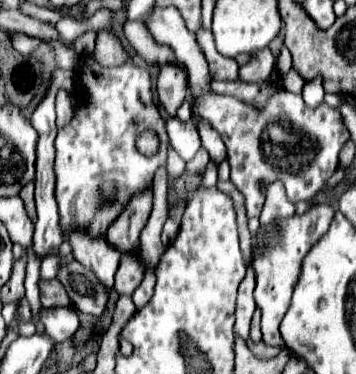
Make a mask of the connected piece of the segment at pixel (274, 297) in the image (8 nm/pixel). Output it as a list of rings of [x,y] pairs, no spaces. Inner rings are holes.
[[[316,205],[310,213],[306,213],[302,217],[294,215],[290,219],[282,219],[278,223],[278,231],[272,231],[270,235],[264,235],[266,229],[260,229],[256,233],[256,241],[266,239],[270,245],[266,255],[258,257],[258,261],[254,261],[254,265],[252,265],[256,271],[254,299],[256,299],[256,305],[262,309],[262,335],[264,335],[266,345],[284,347],[284,341],[280,337],[278,327],[280,327],[280,321],[282,321],[282,317],[290,305],[290,297],[294,291],[294,281],[298,281],[302,257],[326,233],[332,219],[334,219],[334,209],[330,205]]]

